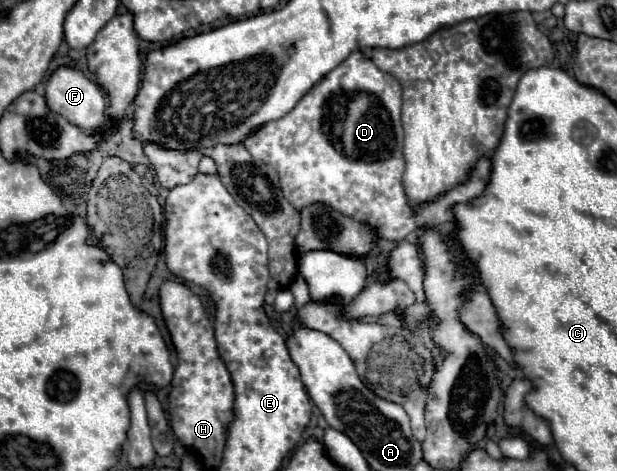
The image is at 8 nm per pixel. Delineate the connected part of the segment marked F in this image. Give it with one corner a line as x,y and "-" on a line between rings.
60,66
50,76
50,80
46,82
46,102
52,112
58,112
66,120
70,120
70,124
74,124
82,130
88,130
88,132
102,128
108,120
108,116
106,116
108,100
104,96
104,92
94,82
90,82
82,72
78,72
74,68

